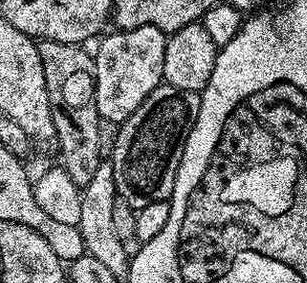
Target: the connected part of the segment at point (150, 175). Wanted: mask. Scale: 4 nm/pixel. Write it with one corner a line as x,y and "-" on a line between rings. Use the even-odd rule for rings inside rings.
162,83
139,105
139,110
120,124
118,141
111,157
118,197
126,200
135,210
151,202
163,202
173,194
183,146
199,114
201,93
175,90
175,86

